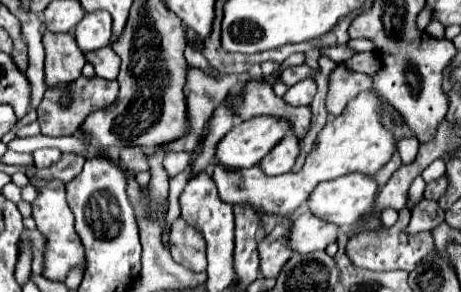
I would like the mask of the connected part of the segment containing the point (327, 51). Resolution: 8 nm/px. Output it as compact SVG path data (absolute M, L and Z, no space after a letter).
M341 44L341 46L331 46L329 48L319 48L319 54L323 54L323 56L327 56L327 58L331 58L333 62L343 62L343 60L347 60L347 58L351 58L355 52L347 46L347 44Z

